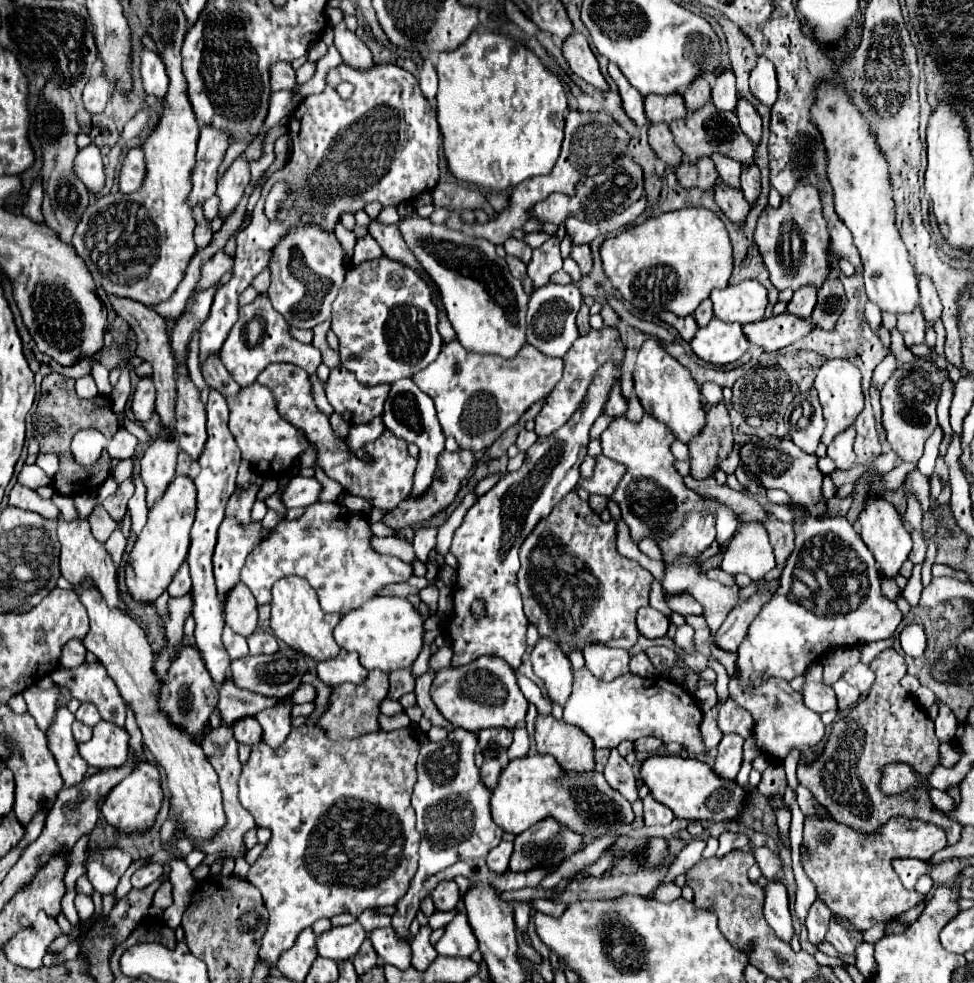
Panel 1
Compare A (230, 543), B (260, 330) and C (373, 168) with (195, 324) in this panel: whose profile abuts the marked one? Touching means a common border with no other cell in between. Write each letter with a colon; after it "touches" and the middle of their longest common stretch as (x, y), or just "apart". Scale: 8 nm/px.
A: apart
B: apart
C: touches (209, 310)

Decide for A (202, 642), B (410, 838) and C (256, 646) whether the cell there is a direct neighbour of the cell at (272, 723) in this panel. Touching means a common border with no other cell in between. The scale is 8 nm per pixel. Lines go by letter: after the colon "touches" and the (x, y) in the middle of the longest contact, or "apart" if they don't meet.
A: apart
B: touches (280, 745)
C: apart

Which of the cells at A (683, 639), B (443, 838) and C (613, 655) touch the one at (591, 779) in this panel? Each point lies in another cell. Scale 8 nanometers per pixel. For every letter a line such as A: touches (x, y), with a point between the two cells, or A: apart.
A: apart
B: touches (491, 814)
C: apart

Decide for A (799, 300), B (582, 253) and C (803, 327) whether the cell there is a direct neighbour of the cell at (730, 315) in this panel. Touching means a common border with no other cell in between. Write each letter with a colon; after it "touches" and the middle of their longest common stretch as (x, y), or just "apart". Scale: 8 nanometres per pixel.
A: apart
B: apart
C: touches (751, 321)

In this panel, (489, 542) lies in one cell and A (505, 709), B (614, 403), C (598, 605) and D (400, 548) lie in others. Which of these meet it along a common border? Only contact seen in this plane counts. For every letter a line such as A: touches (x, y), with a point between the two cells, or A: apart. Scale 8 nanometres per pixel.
A: touches (485, 655)
B: touches (608, 395)
C: touches (520, 561)
D: apart

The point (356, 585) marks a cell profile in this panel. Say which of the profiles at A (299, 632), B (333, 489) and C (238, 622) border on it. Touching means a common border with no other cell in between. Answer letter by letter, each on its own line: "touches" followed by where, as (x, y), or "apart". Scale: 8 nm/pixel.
A: touches (310, 586)
B: touches (321, 492)
C: touches (251, 591)

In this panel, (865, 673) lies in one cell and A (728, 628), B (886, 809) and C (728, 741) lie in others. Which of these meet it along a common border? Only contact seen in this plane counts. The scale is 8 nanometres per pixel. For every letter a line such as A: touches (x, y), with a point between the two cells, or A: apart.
A: apart
B: touches (873, 682)
C: apart

